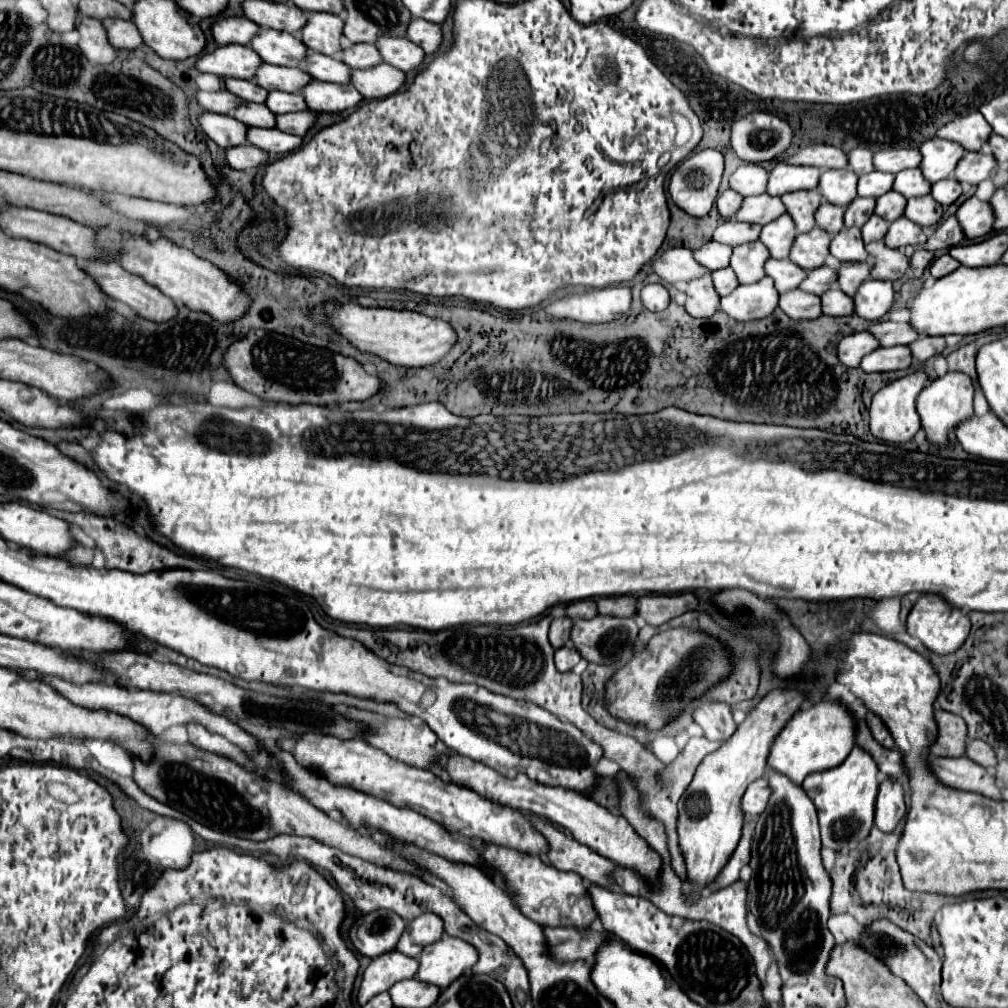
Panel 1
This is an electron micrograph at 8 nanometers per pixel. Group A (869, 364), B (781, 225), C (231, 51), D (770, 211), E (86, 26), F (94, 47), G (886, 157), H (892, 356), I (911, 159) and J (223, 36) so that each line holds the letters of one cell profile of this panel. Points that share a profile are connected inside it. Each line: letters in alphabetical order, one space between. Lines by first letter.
A H
B
C
D
E F
G I
J

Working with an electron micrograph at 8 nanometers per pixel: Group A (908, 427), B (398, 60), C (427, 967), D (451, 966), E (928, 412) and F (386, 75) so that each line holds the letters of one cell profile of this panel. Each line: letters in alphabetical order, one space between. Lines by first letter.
A
B
C D
E
F

